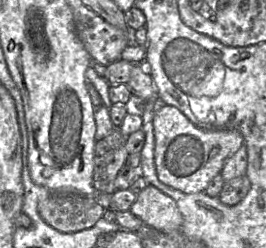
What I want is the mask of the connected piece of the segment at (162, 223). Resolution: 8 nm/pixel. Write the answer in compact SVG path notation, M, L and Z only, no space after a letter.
M148 184L137 195L130 211L161 232L182 231L183 216L176 202L153 185Z

